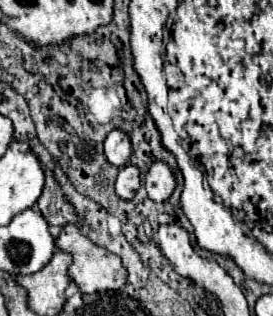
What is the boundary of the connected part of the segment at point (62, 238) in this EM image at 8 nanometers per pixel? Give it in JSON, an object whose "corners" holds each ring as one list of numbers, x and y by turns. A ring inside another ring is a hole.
{"corners":[[64,225,60,235,54,239,56,247,64,253,72,255,72,263,68,267,68,277,78,285,82,293,102,293,102,291,118,291,126,283,126,269,114,253,106,251,104,247,98,247,90,241,76,225]]}

